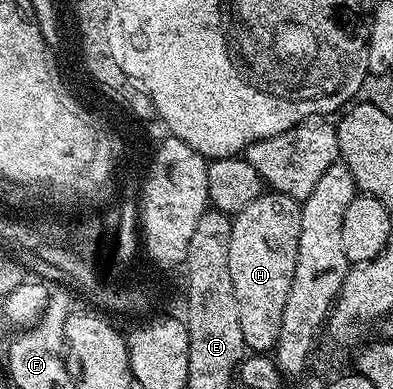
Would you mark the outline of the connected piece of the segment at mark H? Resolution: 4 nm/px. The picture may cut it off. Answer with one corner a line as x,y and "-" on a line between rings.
279,191
262,193
232,219
230,281
234,281
238,321
249,352
268,353
276,346
282,329
282,309
286,309
286,293
290,293
294,277
299,232
300,203

